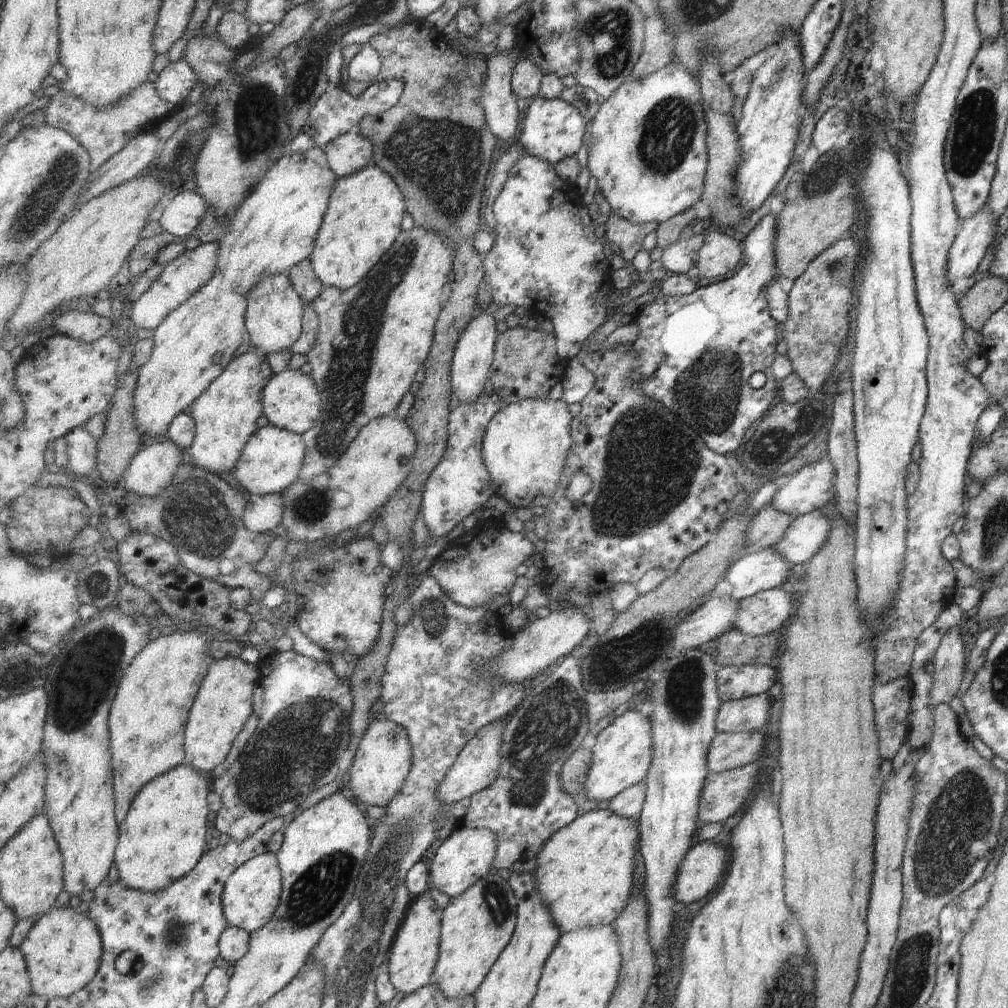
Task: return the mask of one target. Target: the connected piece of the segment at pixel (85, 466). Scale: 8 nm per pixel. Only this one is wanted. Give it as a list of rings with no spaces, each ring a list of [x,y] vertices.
[[[83,427],[70,431],[65,438],[69,446],[69,473],[74,473],[79,476],[79,480],[88,482],[89,476],[97,472],[97,441],[93,440],[93,436],[89,436]]]

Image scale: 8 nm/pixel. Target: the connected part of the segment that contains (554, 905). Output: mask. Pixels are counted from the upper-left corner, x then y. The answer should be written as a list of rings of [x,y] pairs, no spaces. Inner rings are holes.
[[[594,809],[588,813],[583,813],[576,817],[576,819],[567,826],[564,826],[559,832],[556,832],[551,839],[545,843],[544,850],[541,851],[537,859],[538,867],[533,872],[536,876],[536,883],[540,893],[545,897],[545,900],[550,904],[549,908],[552,910],[556,923],[562,928],[562,934],[574,931],[578,928],[598,927],[601,925],[611,925],[616,921],[620,914],[626,909],[629,900],[633,893],[633,878],[635,878],[635,856],[637,856],[637,844],[640,844],[640,827],[639,820],[619,816],[613,809]]]

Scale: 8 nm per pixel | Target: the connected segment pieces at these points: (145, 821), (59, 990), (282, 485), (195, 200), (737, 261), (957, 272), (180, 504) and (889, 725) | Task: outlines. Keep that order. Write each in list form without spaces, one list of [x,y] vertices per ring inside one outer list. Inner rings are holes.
[[[187,764],[173,768],[173,771],[165,772],[145,784],[132,803],[125,822],[120,825],[115,864],[119,870],[119,878],[125,881],[125,884],[143,892],[157,892],[187,876],[200,863],[201,857],[206,853],[207,830],[211,827],[207,826],[207,822],[210,822],[209,815],[212,814],[209,808],[209,793],[207,780],[196,768]]]
[[[71,907],[47,911],[29,930],[19,946],[28,962],[33,996],[50,1001],[68,997],[85,988],[100,971],[104,960],[104,942],[98,924],[88,915]]]
[[[269,424],[258,428],[251,436],[233,473],[236,480],[253,495],[281,494],[299,480],[307,451],[302,435]]]
[[[197,191],[181,192],[170,200],[159,224],[178,240],[187,240],[201,225],[208,208]]]
[[[715,228],[706,234],[705,244],[699,252],[699,260],[692,275],[719,278],[736,272],[744,259],[744,250],[741,250],[739,243],[740,237],[726,230]]]
[[[983,207],[973,216],[960,220],[959,232],[949,246],[945,282],[951,287],[956,279],[972,276],[996,234],[996,222]]]
[[[189,459],[183,461],[173,482],[156,497],[146,497],[133,491],[127,491],[123,515],[130,522],[132,531],[146,532],[170,542],[178,552],[182,563],[199,576],[217,581],[231,590],[243,587],[252,592],[255,602],[263,602],[265,595],[274,587],[275,581],[255,570],[267,554],[267,548],[273,544],[275,537],[270,531],[253,532],[244,521],[248,502],[239,490],[236,490],[219,475],[213,475],[195,466]]]
[[[907,676],[874,684],[871,688],[874,729],[881,760],[893,760],[899,746],[906,742],[911,694],[912,684]]]

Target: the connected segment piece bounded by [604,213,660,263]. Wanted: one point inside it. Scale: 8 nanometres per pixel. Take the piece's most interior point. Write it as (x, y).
(628, 236)

